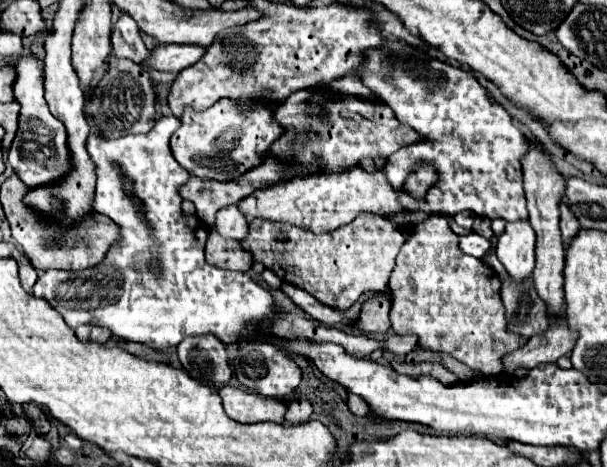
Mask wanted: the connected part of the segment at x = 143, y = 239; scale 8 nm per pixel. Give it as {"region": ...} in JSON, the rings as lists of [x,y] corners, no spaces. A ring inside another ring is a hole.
{"region":[[[168,115],[164,119],[158,119],[156,125],[144,135],[126,135],[116,141],[96,137],[94,133],[88,137],[86,147],[92,161],[96,163],[96,173],[98,173],[96,199],[92,207],[96,213],[108,215],[120,225],[122,241],[108,251],[106,261],[98,263],[90,271],[58,271],[58,269],[44,271],[38,277],[32,295],[46,299],[72,329],[80,325],[104,327],[104,329],[110,329],[112,335],[116,337],[140,341],[156,349],[174,347],[186,335],[202,335],[202,333],[214,333],[222,343],[258,341],[256,331],[246,325],[254,325],[258,319],[272,317],[276,313],[274,301],[270,293],[262,289],[248,273],[216,269],[204,261],[204,243],[208,237],[206,225],[196,215],[184,215],[180,209],[182,199],[178,195],[178,187],[190,177],[190,173],[176,163],[170,151],[170,137],[178,127],[180,127],[180,121],[174,115]],[[114,165],[120,165],[120,169],[130,179],[134,179],[134,193],[144,203],[144,217],[136,209],[136,205],[126,197],[122,181]],[[150,259],[160,259],[160,265],[162,265],[160,275],[154,275],[146,267]]]}

